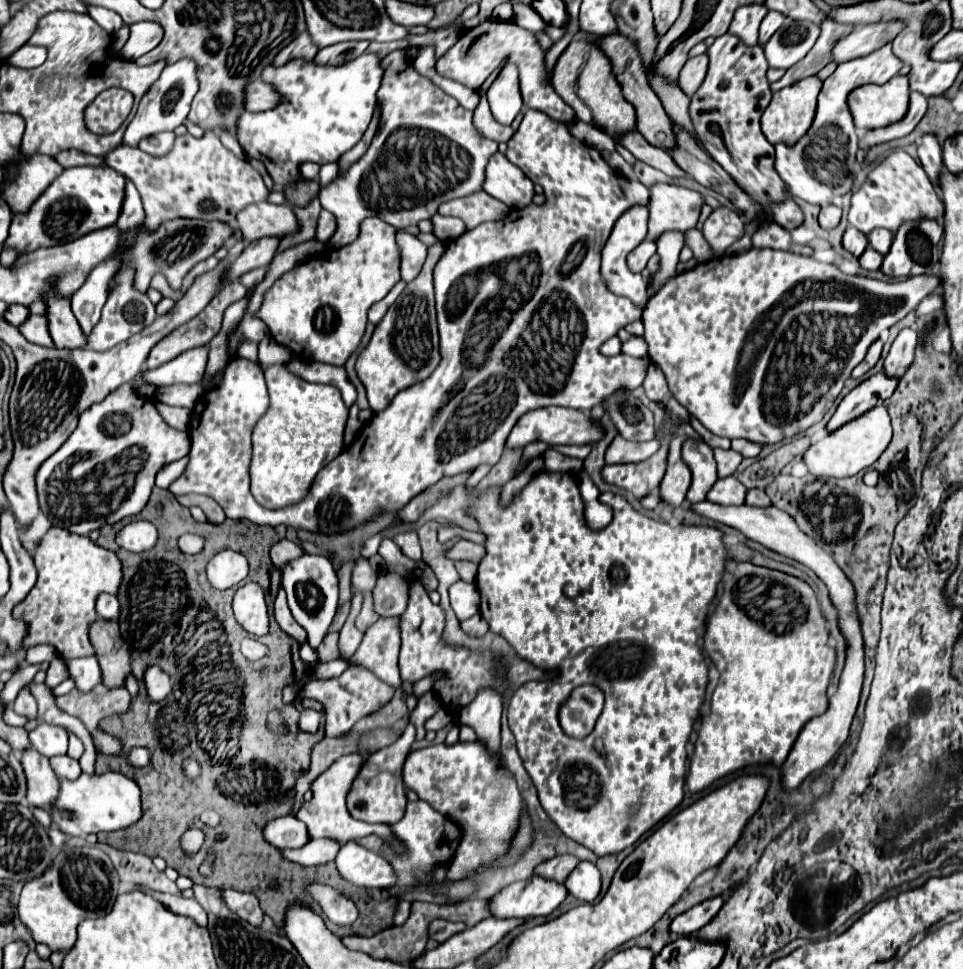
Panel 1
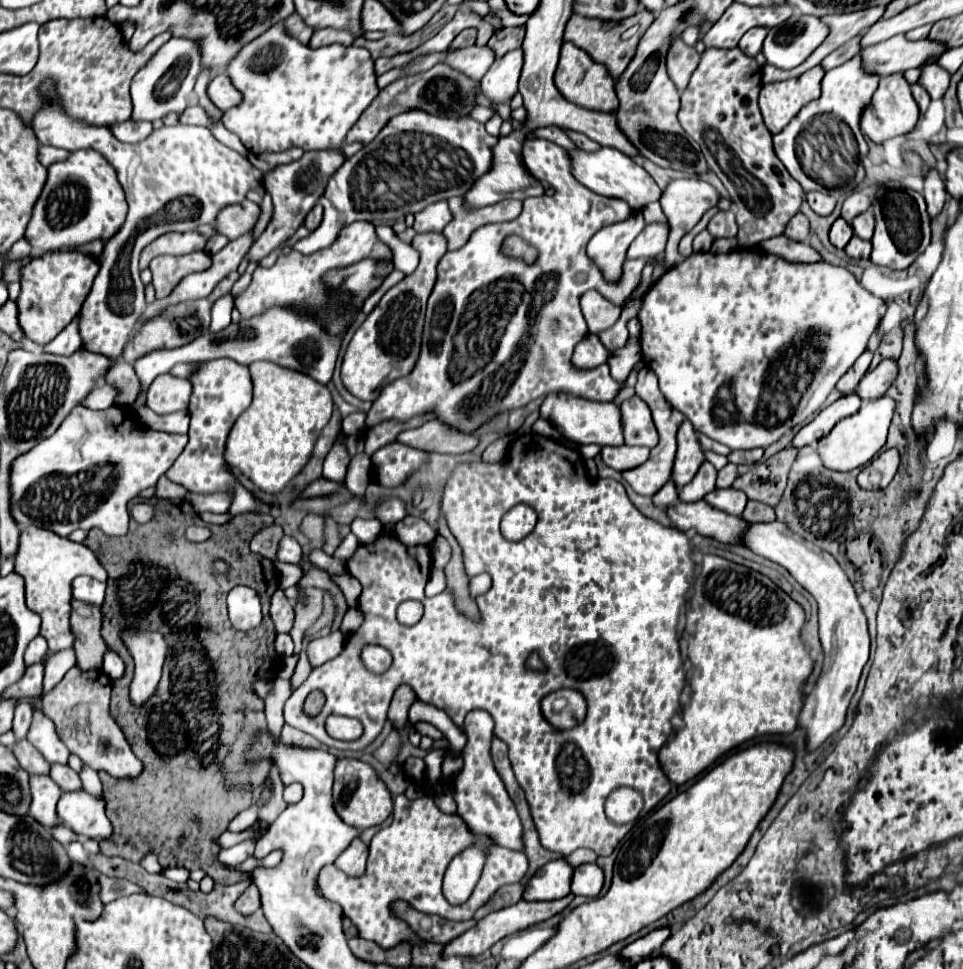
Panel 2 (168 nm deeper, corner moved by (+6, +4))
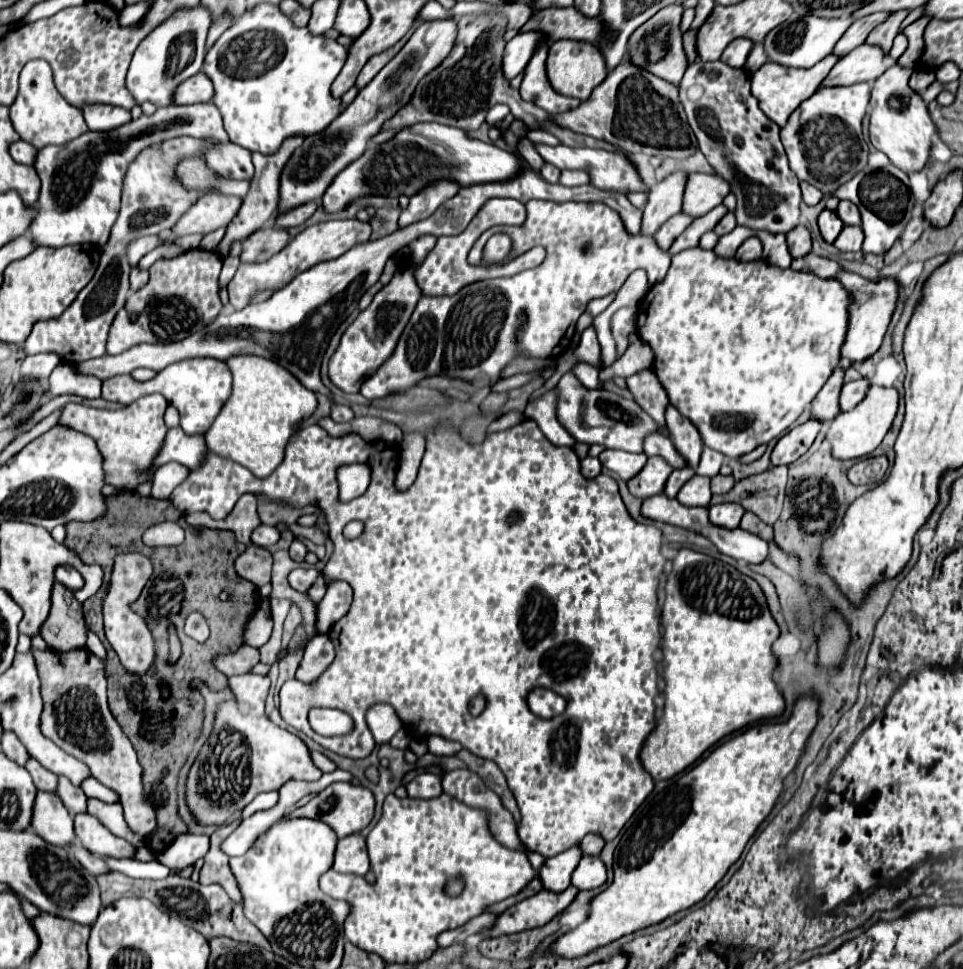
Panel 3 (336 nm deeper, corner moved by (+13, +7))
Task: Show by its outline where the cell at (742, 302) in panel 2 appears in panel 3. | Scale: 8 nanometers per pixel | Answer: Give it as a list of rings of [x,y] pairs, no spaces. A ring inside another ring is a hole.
[[[701,247],[685,249],[671,259],[671,267],[667,271],[667,277],[659,283],[655,283],[645,299],[639,305],[637,315],[637,333],[641,341],[645,341],[653,353],[653,371],[657,379],[663,383],[663,389],[667,391],[667,397],[677,411],[687,417],[697,431],[703,437],[703,443],[715,451],[721,451],[727,457],[741,457],[749,451],[753,451],[757,445],[765,445],[771,439],[779,437],[789,425],[811,405],[819,389],[825,385],[825,381],[831,377],[835,367],[841,359],[841,347],[847,337],[849,329],[849,307],[851,307],[851,295],[849,291],[839,283],[839,279],[821,279],[813,273],[793,271],[793,269],[781,269],[777,265],[769,265],[765,261],[739,261],[739,259],[725,259],[719,257],[715,251],[705,251]]]

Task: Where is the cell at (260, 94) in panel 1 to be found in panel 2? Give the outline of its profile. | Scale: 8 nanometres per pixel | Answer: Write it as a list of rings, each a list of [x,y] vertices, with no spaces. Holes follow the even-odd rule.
[[[218,74],[210,84],[208,84],[208,98],[218,106],[218,110],[228,110],[236,106],[242,100],[242,94],[232,86],[230,78],[226,74]]]

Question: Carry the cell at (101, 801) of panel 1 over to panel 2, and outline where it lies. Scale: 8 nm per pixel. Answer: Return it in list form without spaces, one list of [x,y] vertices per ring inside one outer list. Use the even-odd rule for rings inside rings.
[[[64,792],[58,802],[58,816],[64,826],[74,830],[80,838],[106,840],[112,834],[112,824],[106,818],[104,800],[80,792]]]

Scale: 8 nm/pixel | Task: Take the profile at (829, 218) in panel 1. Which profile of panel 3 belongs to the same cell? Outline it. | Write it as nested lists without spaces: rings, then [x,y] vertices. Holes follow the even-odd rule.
[[[801,183],[801,193],[803,193],[803,201],[807,205],[817,205],[823,199],[823,193],[809,183]]]

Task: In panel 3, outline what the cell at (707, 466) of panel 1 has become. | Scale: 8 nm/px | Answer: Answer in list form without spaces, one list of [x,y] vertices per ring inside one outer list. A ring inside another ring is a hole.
[[[693,475],[677,493],[677,501],[689,507],[701,505],[707,507],[711,501],[711,489],[709,489],[709,477],[703,475]]]

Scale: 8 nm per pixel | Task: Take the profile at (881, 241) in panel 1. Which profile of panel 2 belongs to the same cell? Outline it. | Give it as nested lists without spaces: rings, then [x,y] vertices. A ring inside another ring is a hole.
[[[872,212],[858,214],[858,218],[854,218],[854,222],[852,222],[852,228],[854,228],[856,236],[860,236],[862,240],[870,240],[872,232],[874,232],[874,216],[872,216]]]

